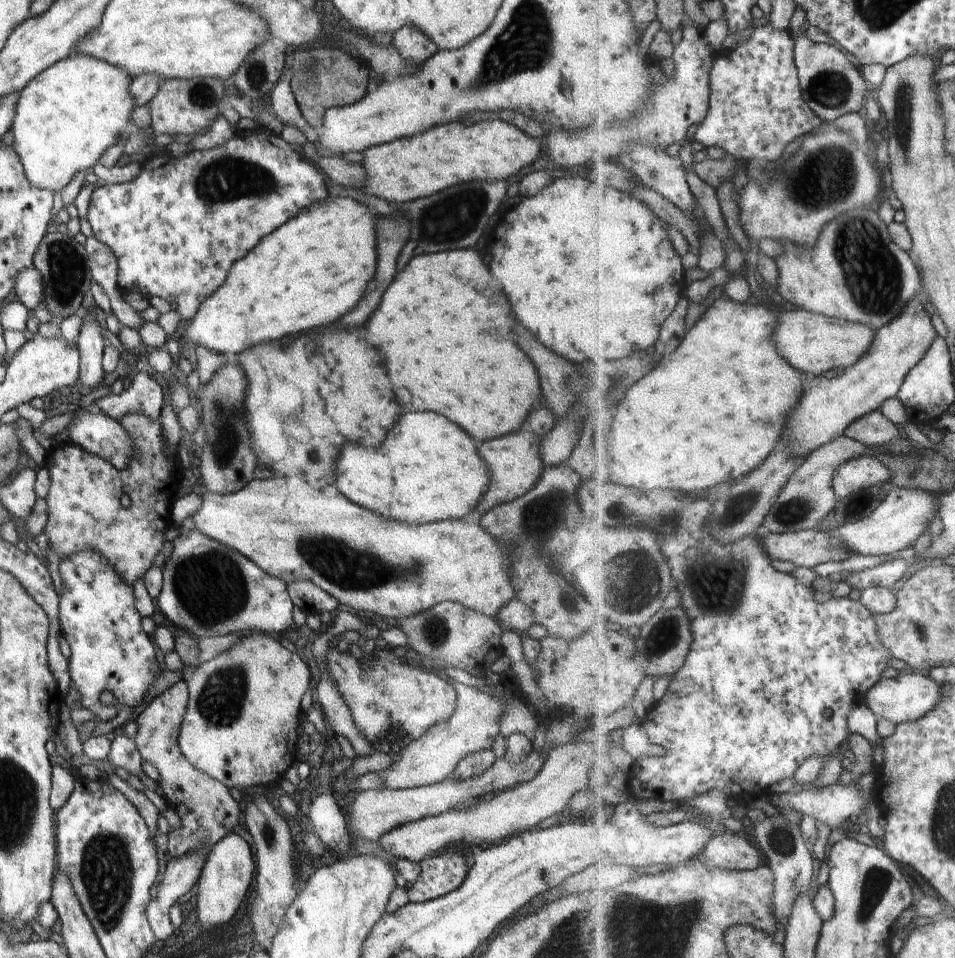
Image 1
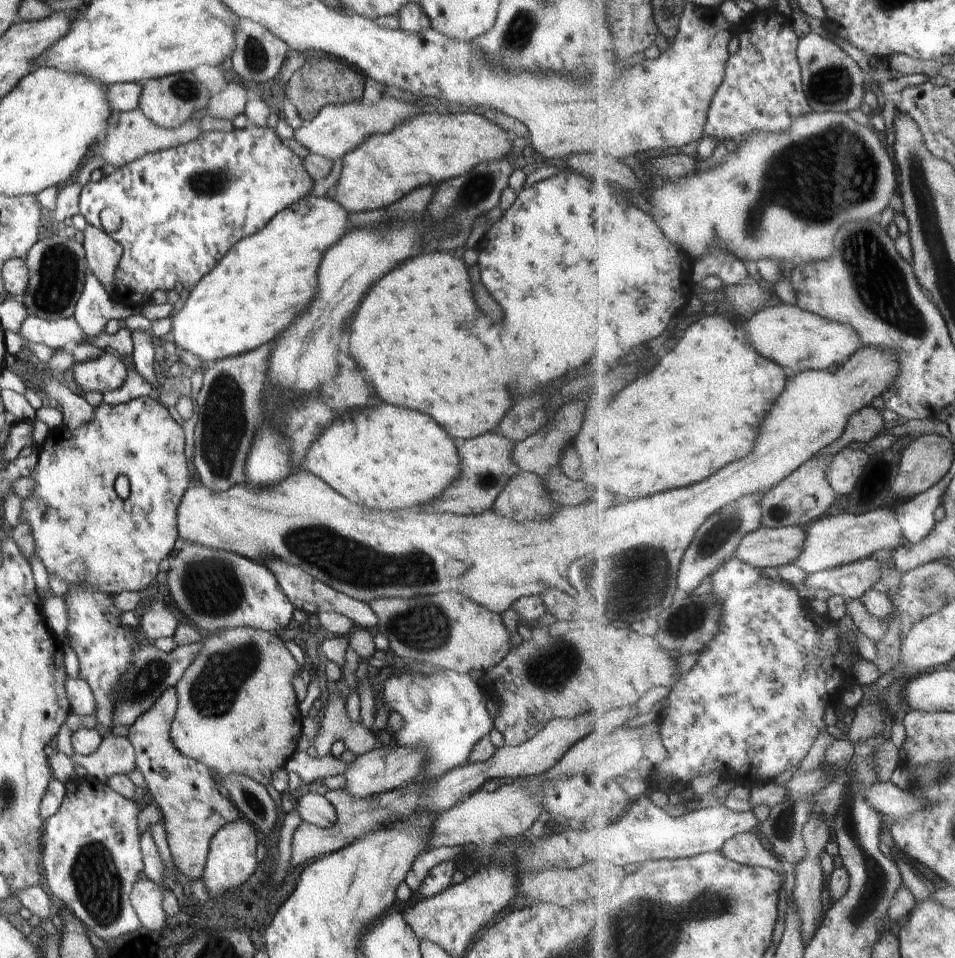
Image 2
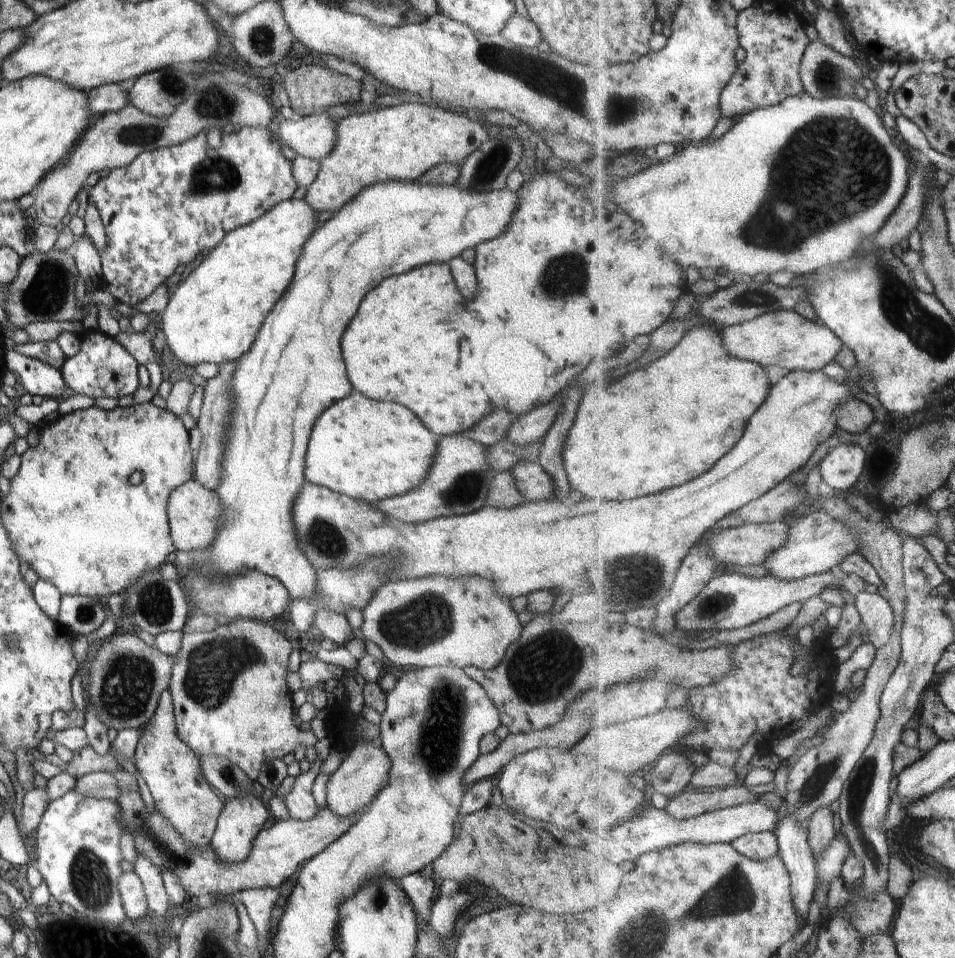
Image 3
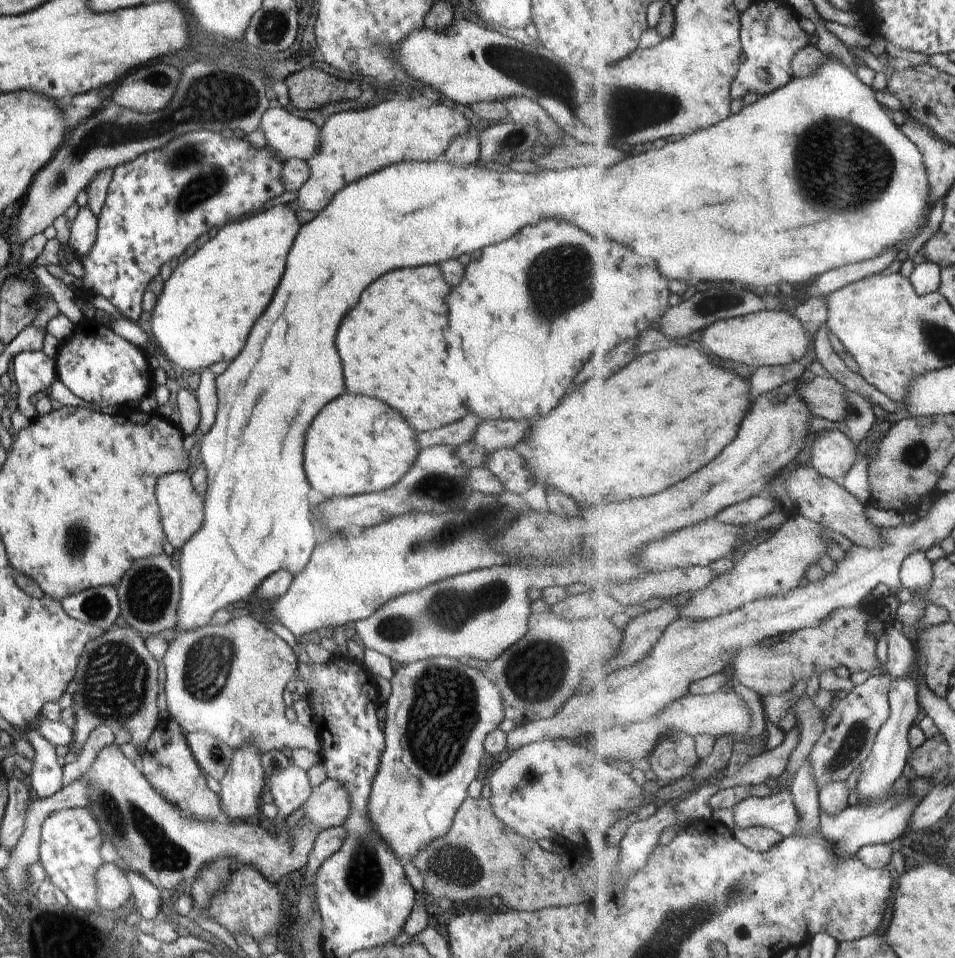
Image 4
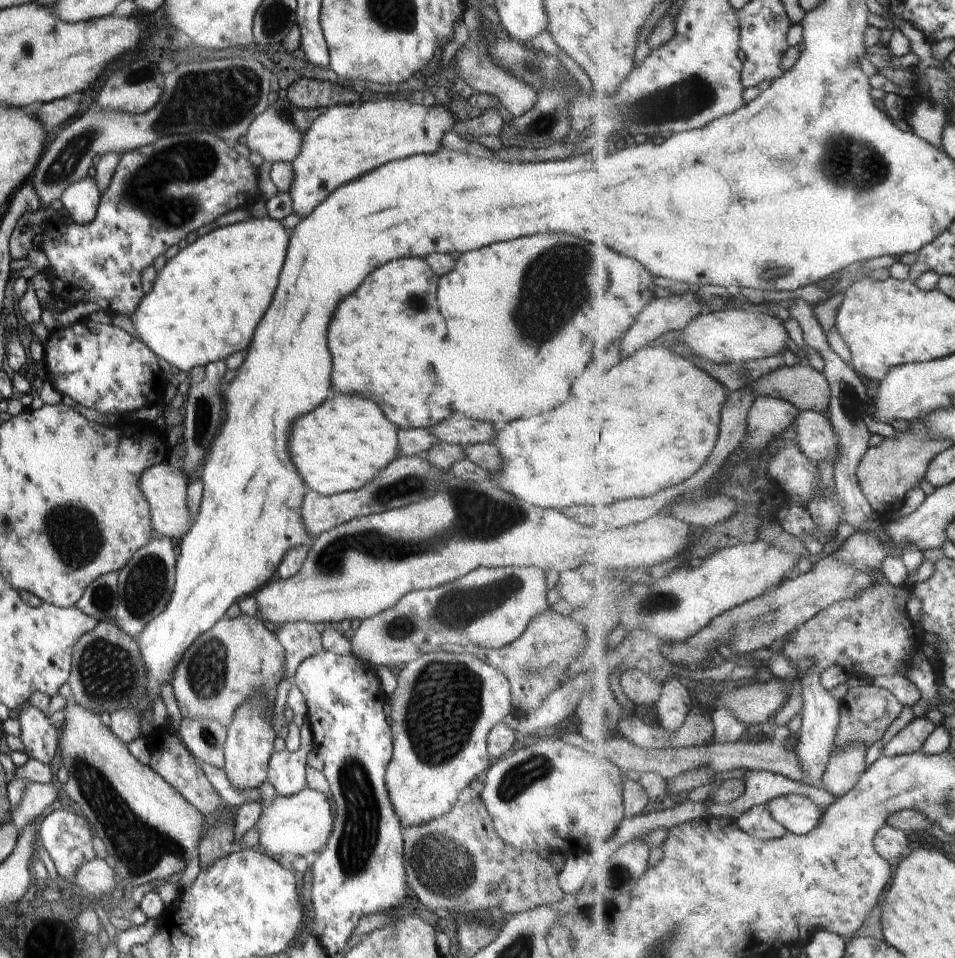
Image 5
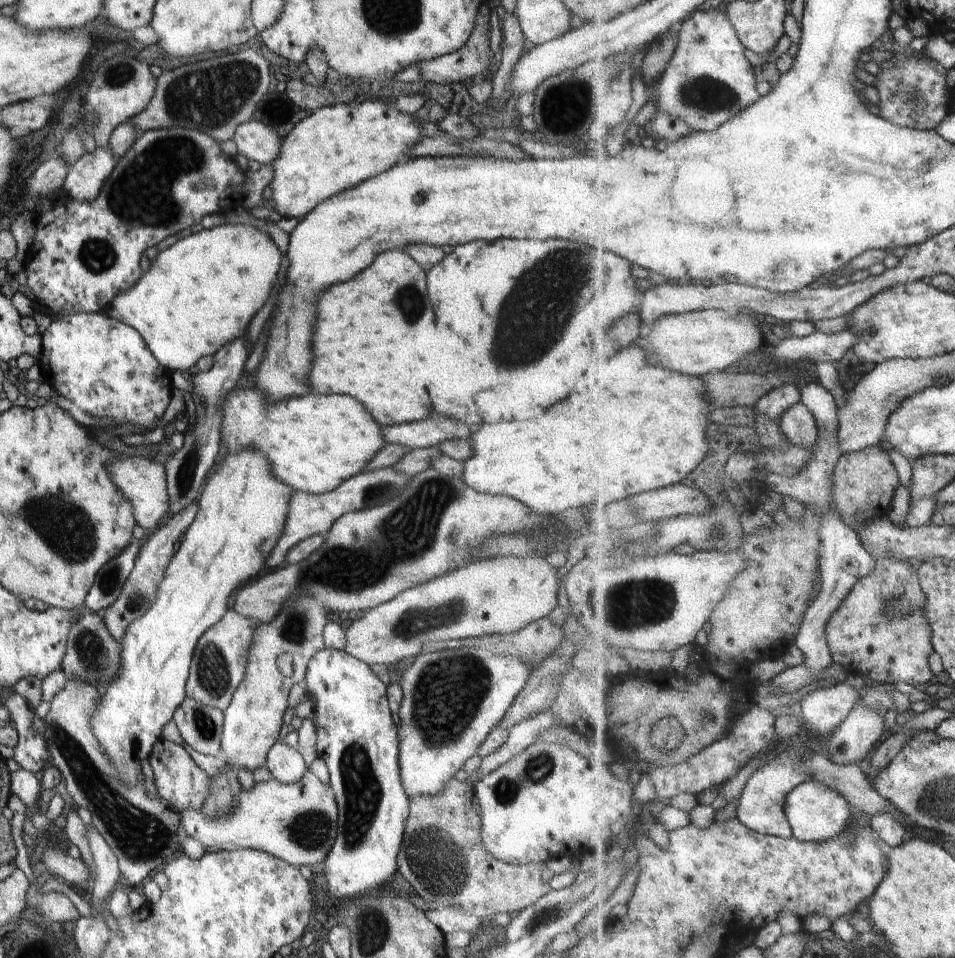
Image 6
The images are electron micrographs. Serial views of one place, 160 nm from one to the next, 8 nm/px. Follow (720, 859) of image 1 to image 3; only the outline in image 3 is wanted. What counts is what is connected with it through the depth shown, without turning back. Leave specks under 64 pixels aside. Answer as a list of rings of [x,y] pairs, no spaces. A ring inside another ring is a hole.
[[[774,832],[752,833],[736,839],[732,846],[749,859],[769,861],[780,855],[779,840]]]

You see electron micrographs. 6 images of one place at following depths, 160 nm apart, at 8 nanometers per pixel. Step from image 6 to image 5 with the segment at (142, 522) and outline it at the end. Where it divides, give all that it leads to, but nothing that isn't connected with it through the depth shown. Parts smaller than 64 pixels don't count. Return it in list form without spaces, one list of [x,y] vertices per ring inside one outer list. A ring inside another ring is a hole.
[[[168,463],[154,465],[141,474],[140,490],[144,493],[151,510],[152,526],[157,533],[164,537],[182,538],[193,523],[191,512],[187,503],[187,476],[176,467]]]

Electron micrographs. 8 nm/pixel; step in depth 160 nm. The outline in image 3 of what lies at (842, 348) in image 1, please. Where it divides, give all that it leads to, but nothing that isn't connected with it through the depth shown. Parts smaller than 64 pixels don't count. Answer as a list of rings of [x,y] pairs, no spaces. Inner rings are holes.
[[[796,309],[779,310],[741,325],[721,329],[732,355],[761,365],[781,366],[790,371],[824,370],[842,352],[843,340],[826,323],[802,316]]]

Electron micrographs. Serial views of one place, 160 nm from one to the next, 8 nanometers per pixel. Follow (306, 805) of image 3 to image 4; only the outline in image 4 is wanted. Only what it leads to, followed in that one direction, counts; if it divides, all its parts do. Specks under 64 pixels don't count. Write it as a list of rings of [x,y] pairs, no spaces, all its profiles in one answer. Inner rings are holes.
[[[292,762],[285,770],[279,769],[273,773],[268,779],[268,786],[274,797],[273,802],[279,808],[277,818],[272,820],[277,831],[284,824],[287,816],[302,808],[310,798],[313,786],[307,772]]]

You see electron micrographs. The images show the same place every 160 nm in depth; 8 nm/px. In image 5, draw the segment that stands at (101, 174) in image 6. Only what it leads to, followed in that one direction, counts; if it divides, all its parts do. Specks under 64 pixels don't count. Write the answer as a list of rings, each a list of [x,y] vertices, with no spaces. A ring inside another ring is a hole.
[[[88,176],[72,183],[59,198],[63,202],[63,210],[80,226],[90,224],[96,216],[101,199],[95,179]]]

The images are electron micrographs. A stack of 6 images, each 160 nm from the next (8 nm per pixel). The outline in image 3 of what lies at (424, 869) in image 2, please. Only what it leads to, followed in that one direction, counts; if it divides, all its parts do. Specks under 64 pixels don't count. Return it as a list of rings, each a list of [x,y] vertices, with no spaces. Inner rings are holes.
[[[422,871],[403,876],[399,880],[401,888],[411,900],[413,907],[416,908],[418,916],[422,920],[428,920],[431,906],[434,902],[435,884],[432,877],[428,878]]]

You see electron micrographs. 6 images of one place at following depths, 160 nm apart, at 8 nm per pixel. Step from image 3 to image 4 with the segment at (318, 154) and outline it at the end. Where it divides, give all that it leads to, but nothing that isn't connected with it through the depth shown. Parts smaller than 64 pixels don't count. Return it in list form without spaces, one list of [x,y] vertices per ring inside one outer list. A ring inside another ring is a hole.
[[[269,108],[261,118],[260,128],[267,140],[267,148],[279,158],[297,158],[307,161],[319,149],[320,131],[316,124],[298,116],[292,115],[290,110],[282,108]]]

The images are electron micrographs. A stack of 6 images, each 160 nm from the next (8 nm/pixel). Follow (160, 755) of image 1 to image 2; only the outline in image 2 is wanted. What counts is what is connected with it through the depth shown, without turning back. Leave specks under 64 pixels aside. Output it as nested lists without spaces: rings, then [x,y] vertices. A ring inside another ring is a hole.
[[[168,687],[158,700],[130,725],[127,739],[135,750],[136,769],[148,783],[148,792],[160,806],[175,868],[189,880],[201,878],[212,837],[224,825],[241,817],[236,805],[217,786],[213,772],[184,756],[173,744],[170,729],[177,707],[177,692]]]

